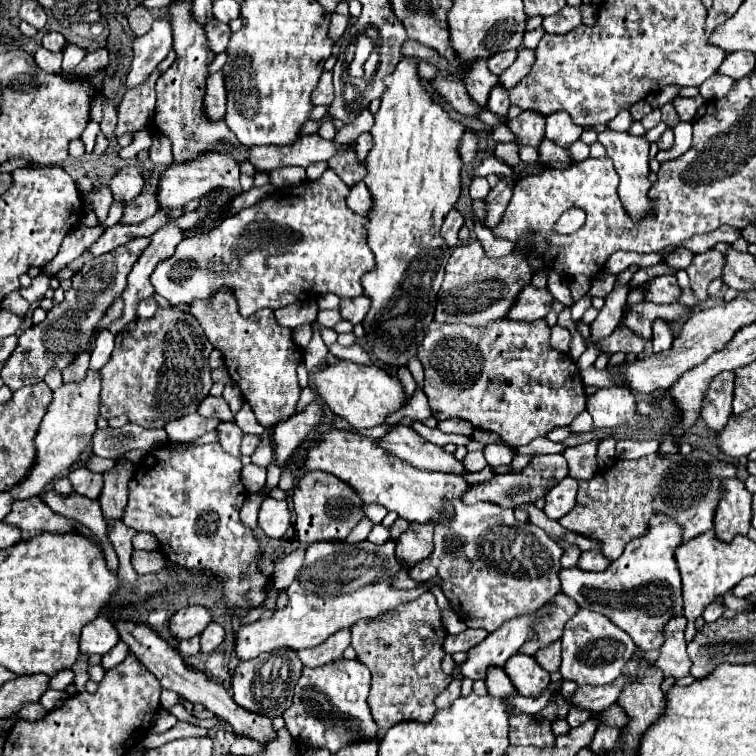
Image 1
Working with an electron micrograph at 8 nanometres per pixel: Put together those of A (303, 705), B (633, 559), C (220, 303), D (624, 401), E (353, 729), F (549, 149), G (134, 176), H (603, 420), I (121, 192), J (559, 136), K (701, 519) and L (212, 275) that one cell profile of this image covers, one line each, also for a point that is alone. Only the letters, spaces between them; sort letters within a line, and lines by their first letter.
A E
B
C
D H
F
G I
J
K
L

